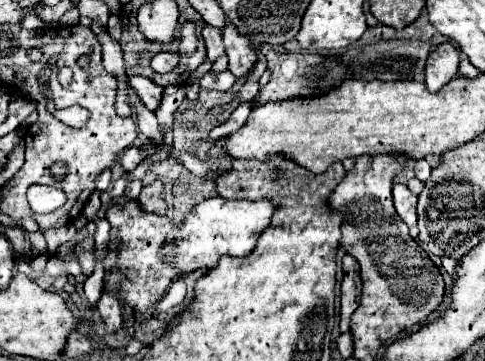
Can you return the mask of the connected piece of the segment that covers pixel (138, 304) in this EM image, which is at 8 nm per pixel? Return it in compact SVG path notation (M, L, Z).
M210 197L194 205L186 219L176 225L168 217L148 213L140 209L138 201L114 201L106 211L110 223L110 241L100 261L106 269L104 293L98 301L100 317L108 333L116 333L124 327L124 309L130 307L136 313L148 311L158 303L168 287L176 281L178 273L194 269L212 269L222 255L248 255L260 231L270 225L274 205L270 201L232 201L224 197Z

